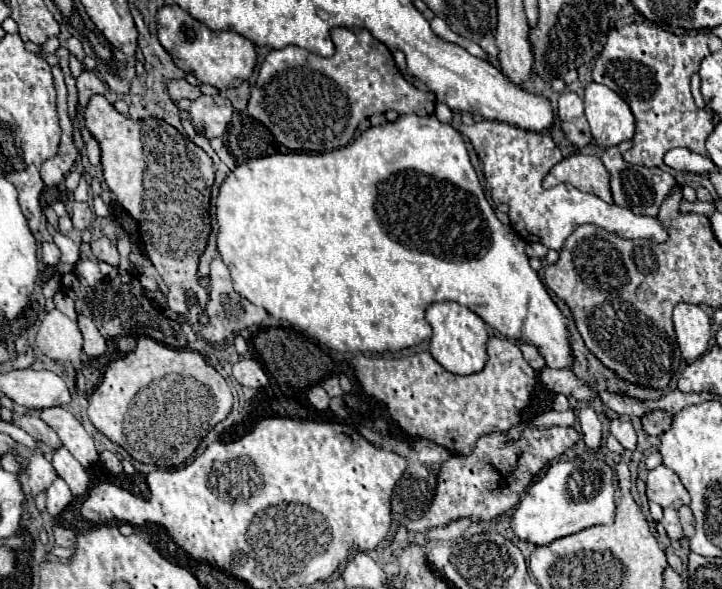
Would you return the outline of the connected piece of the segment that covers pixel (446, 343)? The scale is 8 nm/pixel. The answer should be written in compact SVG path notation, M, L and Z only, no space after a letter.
M437 302L427 308L425 318L433 328L429 352L445 370L453 374L461 374L461 376L483 370L487 362L489 334L487 334L487 324L475 312L471 312L467 306L461 306L457 302Z

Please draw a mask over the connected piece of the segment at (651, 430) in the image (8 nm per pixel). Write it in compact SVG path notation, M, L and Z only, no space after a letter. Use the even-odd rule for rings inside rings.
M661 410L651 412L651 414L647 414L647 416L641 418L645 432L647 434L653 434L653 436L663 434L671 426L671 420L673 420L673 416L667 414L667 412L661 412Z

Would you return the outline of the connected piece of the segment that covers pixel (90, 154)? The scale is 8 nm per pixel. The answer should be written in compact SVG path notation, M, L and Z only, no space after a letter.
M91 136L89 138L89 142L85 144L85 154L87 154L87 158L89 158L89 162L93 164L93 166L97 166L99 162L101 162L101 150L99 150L99 144L97 144L97 140Z

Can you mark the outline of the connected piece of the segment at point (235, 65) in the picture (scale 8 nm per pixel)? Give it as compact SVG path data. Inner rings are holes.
M177 4L159 8L155 18L157 18L157 36L161 46L171 54L175 66L179 66L187 74L193 74L199 82L223 90L223 86L235 88L251 76L257 62L255 44L243 38L241 34L215 32L205 24L201 24L199 20L191 18Z

